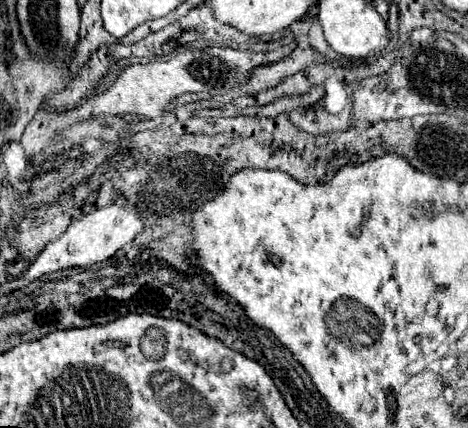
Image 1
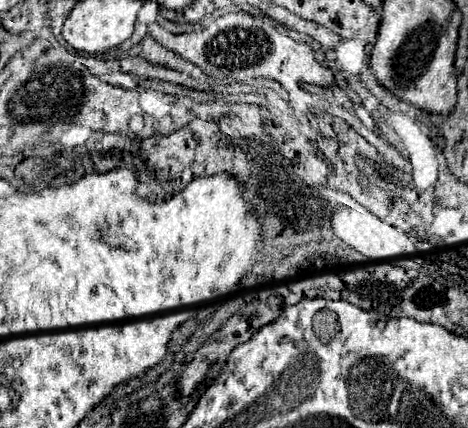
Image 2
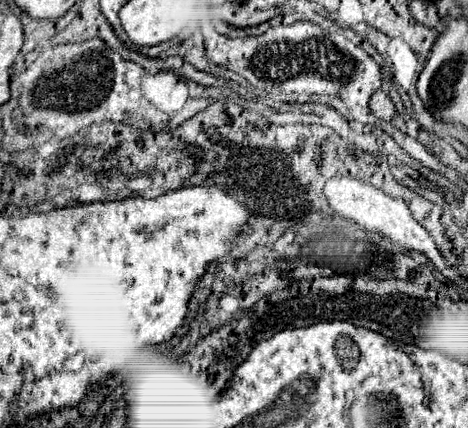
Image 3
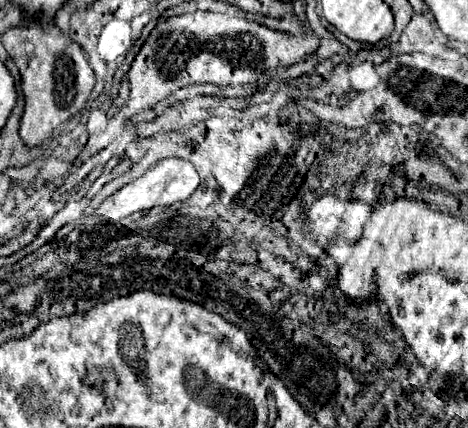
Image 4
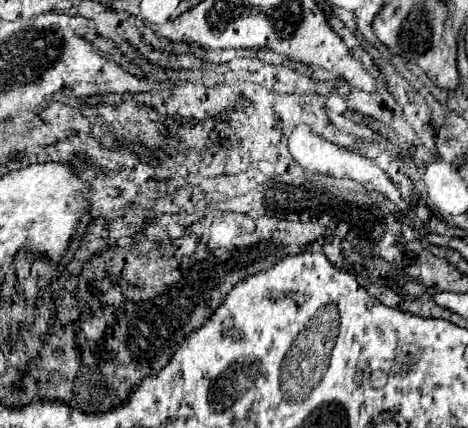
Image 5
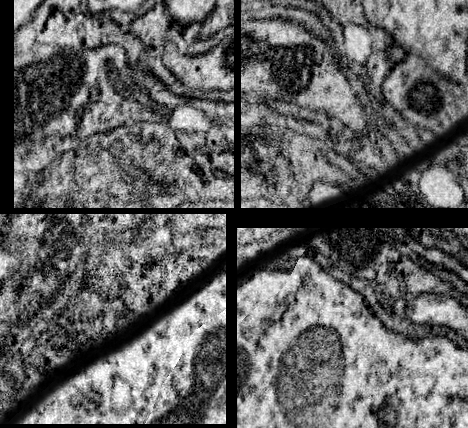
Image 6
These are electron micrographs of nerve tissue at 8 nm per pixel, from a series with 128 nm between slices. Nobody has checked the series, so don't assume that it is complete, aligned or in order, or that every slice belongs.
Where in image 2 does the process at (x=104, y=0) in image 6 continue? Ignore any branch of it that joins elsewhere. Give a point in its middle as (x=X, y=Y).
(x=103, y=22)

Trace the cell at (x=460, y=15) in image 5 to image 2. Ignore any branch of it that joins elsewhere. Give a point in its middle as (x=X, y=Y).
(x=417, y=60)

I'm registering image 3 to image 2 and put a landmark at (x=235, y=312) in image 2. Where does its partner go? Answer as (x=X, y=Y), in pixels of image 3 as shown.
(x=250, y=327)

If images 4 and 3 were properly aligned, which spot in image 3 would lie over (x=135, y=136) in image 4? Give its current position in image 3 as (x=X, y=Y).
(x=382, y=145)

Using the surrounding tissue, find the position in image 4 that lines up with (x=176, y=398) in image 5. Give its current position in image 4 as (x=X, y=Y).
(x=280, y=400)

